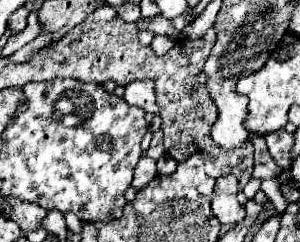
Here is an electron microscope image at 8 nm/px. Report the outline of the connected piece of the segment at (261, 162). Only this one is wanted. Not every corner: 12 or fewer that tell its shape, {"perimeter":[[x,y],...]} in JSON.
{"perimeter":[[251,136],[255,146],[255,180],[281,176],[263,136]]}

